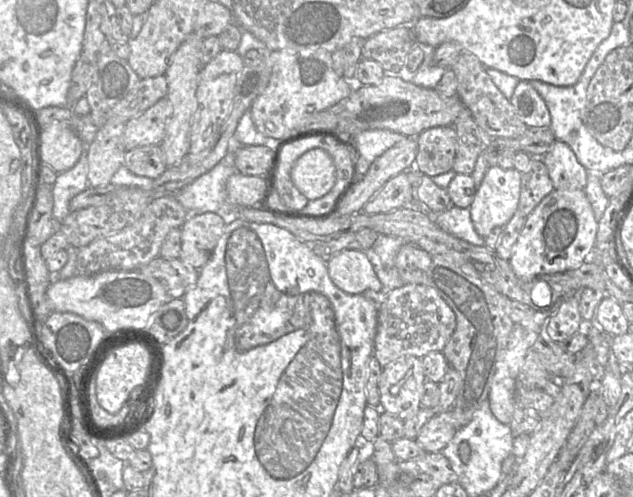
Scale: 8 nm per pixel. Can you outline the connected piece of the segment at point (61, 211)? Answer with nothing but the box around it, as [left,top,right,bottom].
[52,146,88,222]

